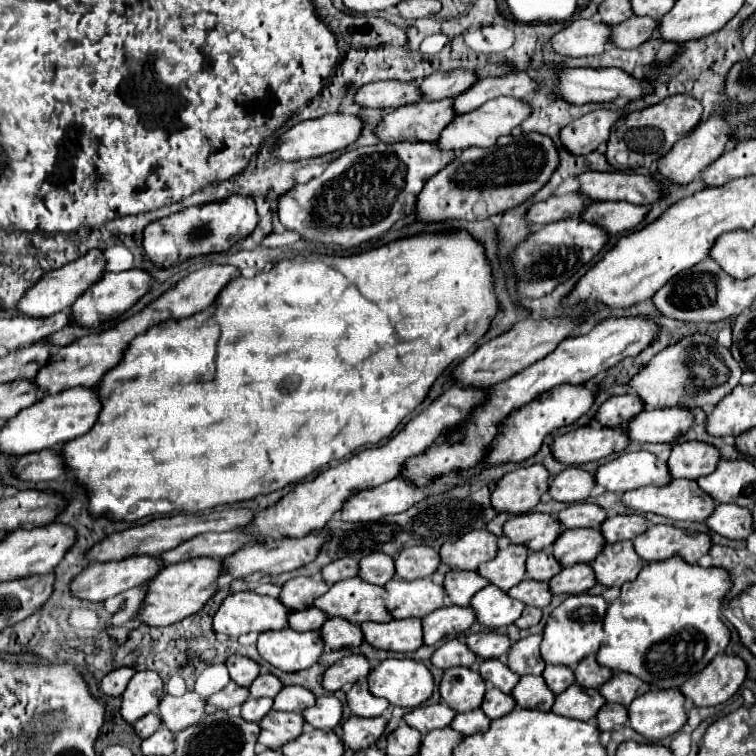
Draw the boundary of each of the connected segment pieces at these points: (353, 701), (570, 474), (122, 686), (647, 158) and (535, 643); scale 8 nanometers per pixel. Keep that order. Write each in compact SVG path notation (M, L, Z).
M361 679L355 685L351 685L351 689L347 691L347 705L349 705L353 715L377 717L377 715L383 715L387 711L389 701L383 701L383 697L375 697L369 691L367 679Z
M569 467L551 481L549 493L555 501L579 503L589 497L593 487L595 487L595 477L591 473L579 467Z
M123 665L119 669L113 669L111 673L107 673L101 683L99 683L99 689L105 693L105 695L113 695L113 697L121 697L123 691L127 689L127 683L131 681L131 677L135 675L135 669L129 667L129 665Z
M671 95L667 99L663 99L657 105L651 105L643 111L635 111L629 113L625 119L619 121L619 125L615 125L615 129L611 129L611 137L607 141L607 161L615 167L615 169L635 169L635 167L647 167L651 169L661 157L665 157L671 147L685 137L691 129L695 129L699 125L703 117L703 105L701 101L697 101L691 95Z
M529 635L511 645L505 663L519 675L541 675L545 661L539 653L541 635Z

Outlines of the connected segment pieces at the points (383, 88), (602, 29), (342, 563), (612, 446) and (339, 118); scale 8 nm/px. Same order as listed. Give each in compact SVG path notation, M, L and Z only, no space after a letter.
M375 81L359 87L355 95L355 103L363 107L401 107L407 103L415 103L423 99L421 89L413 83L401 81Z
M577 19L551 39L553 51L567 57L601 55L611 43L611 27L599 19Z
M353 557L337 559L337 561L323 567L323 579L329 585L343 581L343 579L349 579L349 577L355 577L355 575L359 575L359 561Z
M589 423L571 433L555 437L551 453L565 465L583 465L609 457L611 453L621 453L629 447L629 443L629 435L623 427L613 429L599 423Z
M331 113L331 115L323 115L319 119L301 121L279 137L279 143L273 151L273 155L279 157L281 161L299 161L299 159L321 157L325 153L343 151L359 139L363 127L365 127L365 121L361 119L361 115L345 115L345 113Z

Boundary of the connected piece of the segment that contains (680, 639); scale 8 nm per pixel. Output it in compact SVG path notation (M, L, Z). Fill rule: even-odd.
M679 555L667 561L647 563L635 581L621 587L621 595L609 605L603 619L605 641L597 653L601 665L627 671L643 681L651 683L651 689L681 687L689 677L699 673L707 663L725 651L731 639L729 627L723 623L723 601L733 587L731 573L723 567L701 567L697 563L687 563Z

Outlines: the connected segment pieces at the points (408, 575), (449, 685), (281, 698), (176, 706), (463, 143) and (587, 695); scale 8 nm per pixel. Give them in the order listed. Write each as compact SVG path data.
M427 545L407 547L395 559L397 575L401 579L407 579L407 581L409 579L429 577L429 575L433 575L437 571L439 565L441 565L441 557L439 557L437 549L427 547Z
M451 667L441 679L441 699L457 713L477 709L485 697L485 679L469 667Z
M283 687L273 701L275 701L273 709L303 713L307 707L315 705L317 697L309 689L303 689L303 687Z
M187 691L181 697L165 695L159 705L159 715L163 717L163 725L173 733L179 733L191 725L195 725L205 715L207 701L195 691Z
M497 97L481 105L479 109L471 113L459 115L447 129L443 129L437 145L441 149L467 149L467 147L491 147L501 135L509 135L515 127L519 127L527 117L531 115L531 105L527 101L515 99L515 97Z
M571 685L567 691L557 695L551 711L563 717L567 715L579 721L589 721L589 719L595 719L597 711L603 705L605 705L605 699L599 693L599 689L583 689L581 685Z

